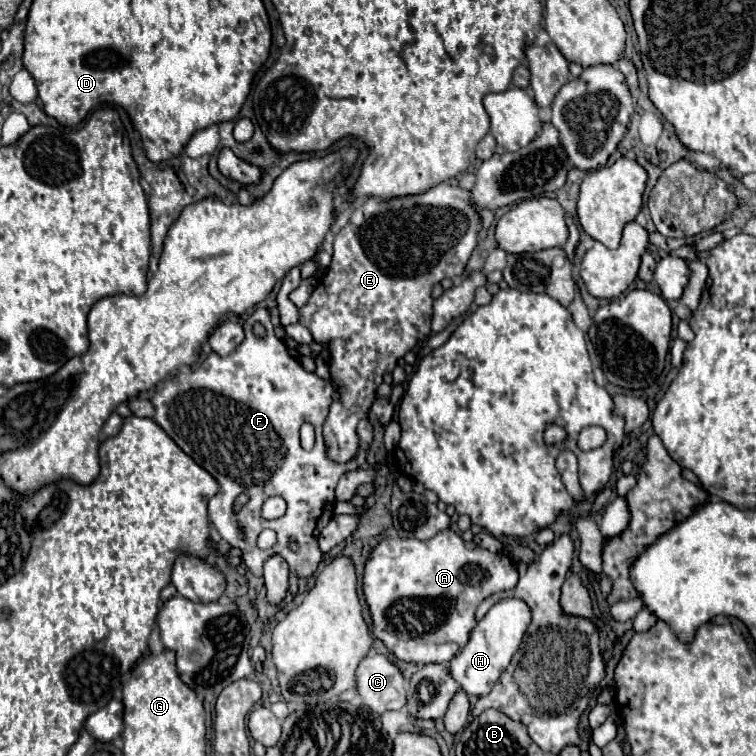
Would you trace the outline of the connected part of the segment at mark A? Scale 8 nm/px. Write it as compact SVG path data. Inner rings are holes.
M452 528L442 530L430 540L416 540L416 538L382 538L376 548L372 550L362 578L364 598L372 618L372 634L402 662L410 662L416 666L424 666L428 662L446 664L454 658L458 650L462 650L470 638L474 628L474 612L478 604L496 594L512 590L518 582L518 572L512 560L506 554L492 554L486 548L466 548L464 540L456 536ZM432 600L444 606L444 618L428 618L428 602Z

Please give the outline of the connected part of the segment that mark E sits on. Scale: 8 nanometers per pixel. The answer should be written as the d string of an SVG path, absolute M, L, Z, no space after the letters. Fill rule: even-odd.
M446 182L442 184L436 184L432 186L430 190L426 190L424 194L414 194L414 196L398 196L398 198L388 198L388 200L382 200L382 198L366 198L354 212L352 212L352 218L350 222L336 234L336 242L334 242L334 260L332 264L328 266L328 272L326 276L322 278L322 282L314 288L310 300L300 308L300 324L304 324L314 340L318 344L328 344L328 350L330 350L330 356L332 356L332 362L330 362L330 376L334 380L334 384L338 386L336 388L336 394L338 398L330 404L330 414L324 422L324 438L326 438L326 446L328 446L328 456L336 462L348 462L350 458L356 456L358 452L358 434L356 434L356 426L362 418L368 416L370 412L370 406L372 402L378 398L376 390L378 386L382 384L382 376L386 372L392 372L396 368L396 362L398 358L402 358L408 350L412 350L418 342L426 340L430 336L430 320L432 320L432 286L444 278L450 278L450 276L460 276L466 268L466 262L470 260L470 254L472 250L476 248L476 242L478 242L478 232L480 232L480 216L476 212L476 208L470 204L470 192L468 190L462 190L460 186L450 186Z

